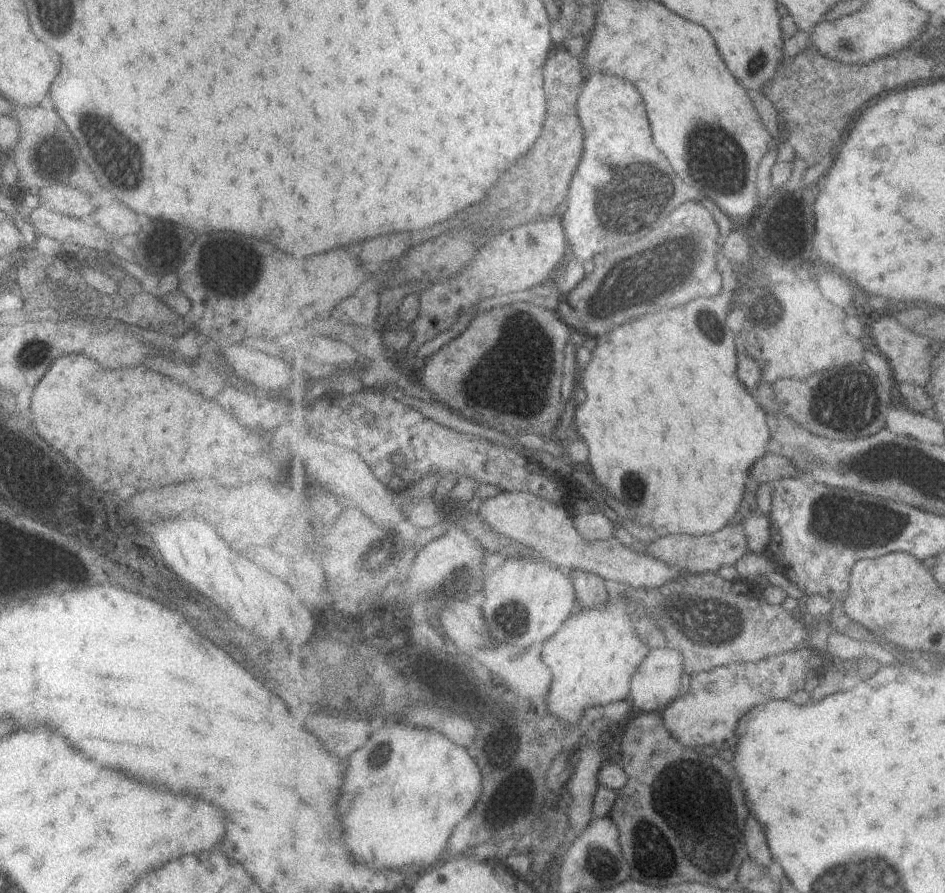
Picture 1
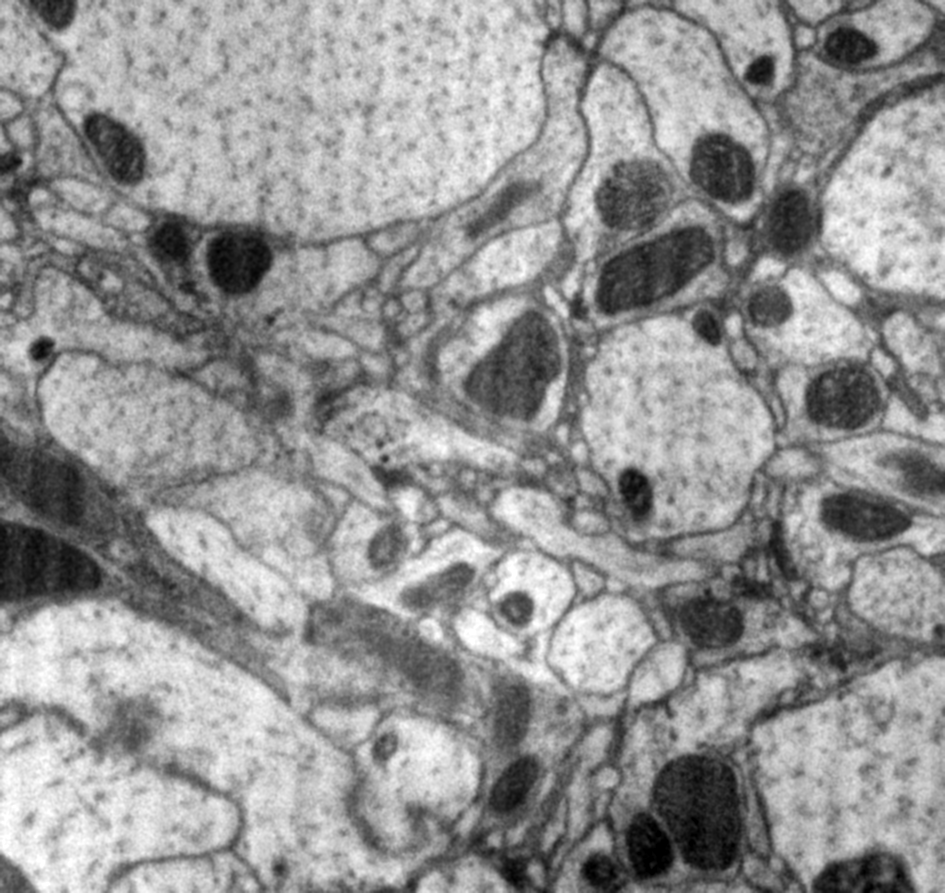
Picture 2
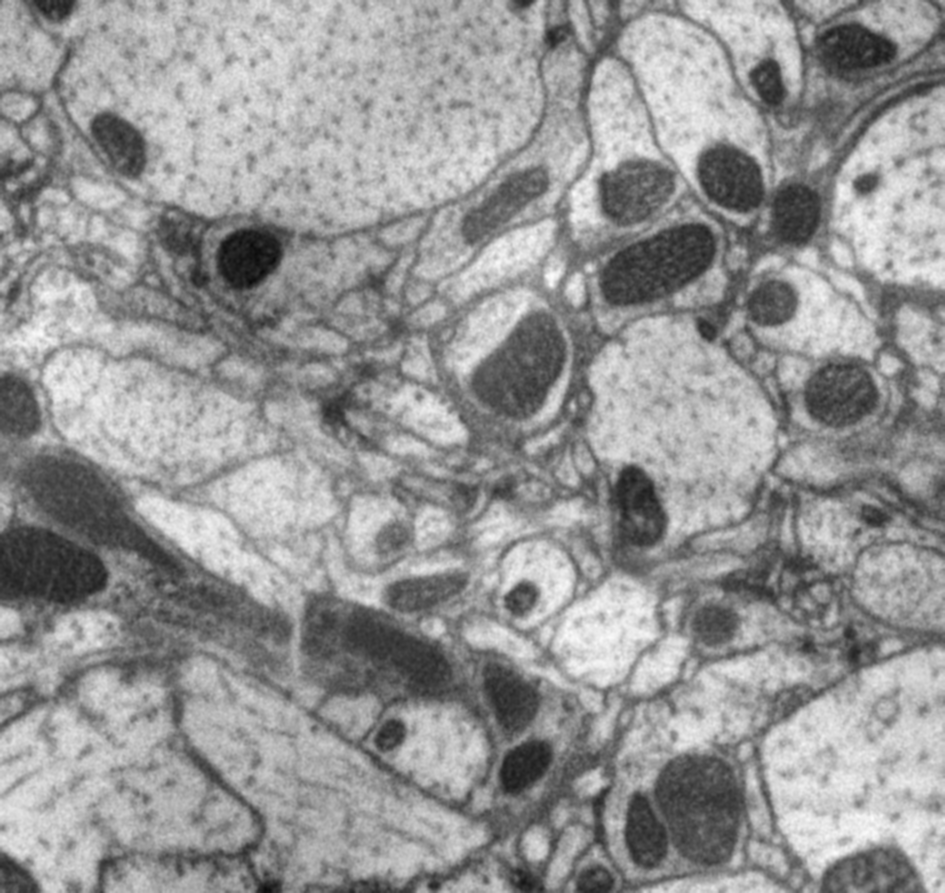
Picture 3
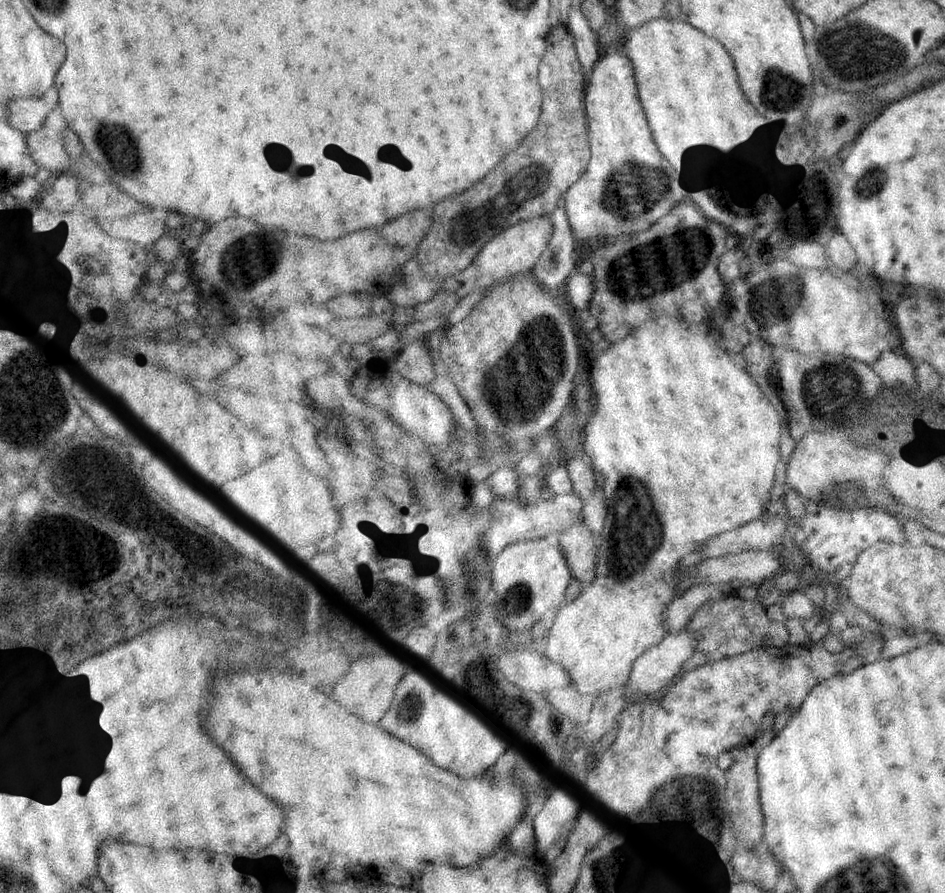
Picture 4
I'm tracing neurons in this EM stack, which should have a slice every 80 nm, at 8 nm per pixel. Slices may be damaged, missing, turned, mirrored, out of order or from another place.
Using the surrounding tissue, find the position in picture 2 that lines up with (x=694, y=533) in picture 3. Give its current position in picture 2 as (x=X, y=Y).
(x=694, y=533)

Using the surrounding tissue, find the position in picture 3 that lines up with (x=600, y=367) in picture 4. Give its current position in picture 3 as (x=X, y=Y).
(x=605, y=361)

